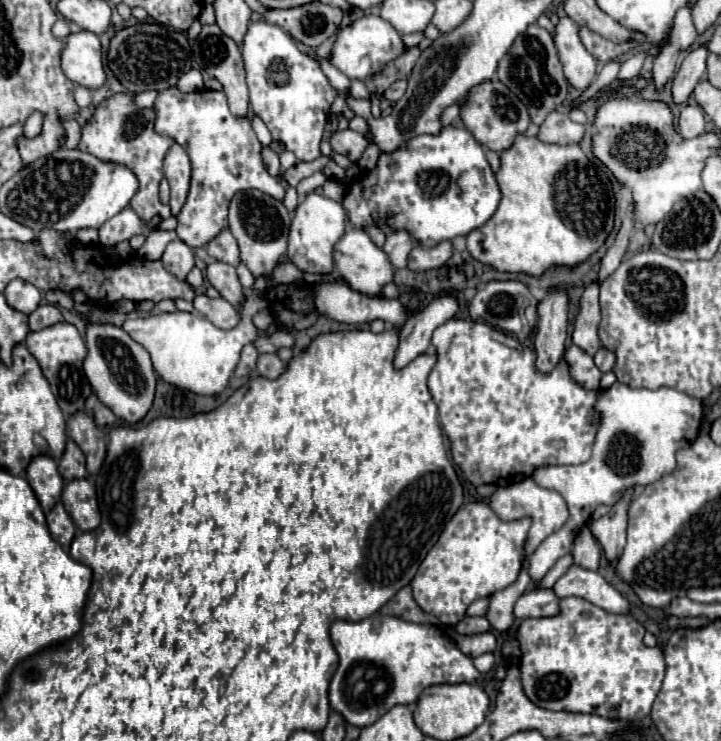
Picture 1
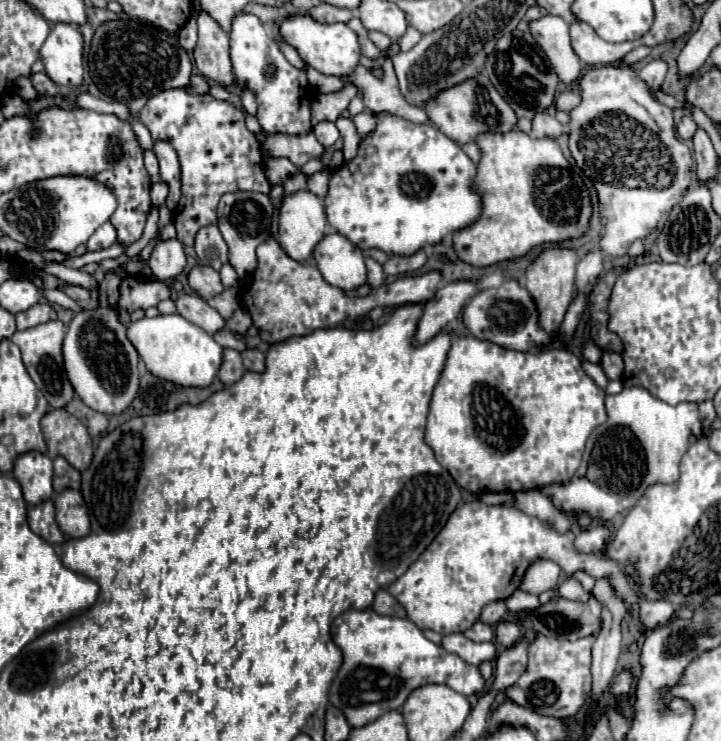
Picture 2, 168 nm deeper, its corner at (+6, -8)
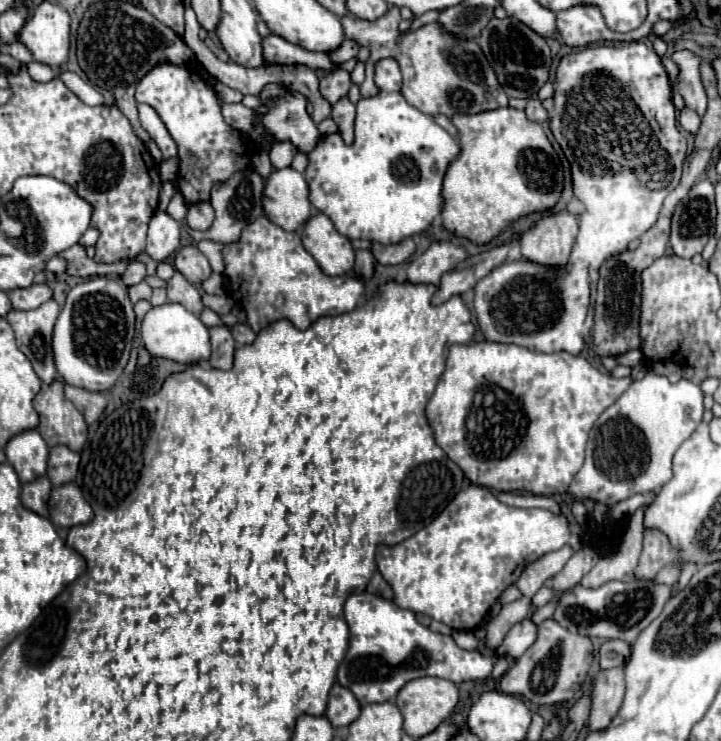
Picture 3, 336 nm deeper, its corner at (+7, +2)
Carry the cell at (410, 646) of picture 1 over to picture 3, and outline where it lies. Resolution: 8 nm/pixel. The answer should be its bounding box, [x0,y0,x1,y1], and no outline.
[337,592,493,706]

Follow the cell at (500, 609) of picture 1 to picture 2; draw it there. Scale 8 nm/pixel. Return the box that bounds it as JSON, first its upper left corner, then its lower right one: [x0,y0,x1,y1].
[496,622,520,648]

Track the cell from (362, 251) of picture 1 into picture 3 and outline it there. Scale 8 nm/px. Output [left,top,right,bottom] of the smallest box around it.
[299,214,355,276]

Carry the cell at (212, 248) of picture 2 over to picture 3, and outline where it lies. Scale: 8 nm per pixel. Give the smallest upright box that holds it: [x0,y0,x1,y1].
[185,202,215,232]

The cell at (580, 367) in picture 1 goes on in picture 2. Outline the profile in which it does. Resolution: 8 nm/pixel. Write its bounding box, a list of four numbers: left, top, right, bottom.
[584,362,608,388]

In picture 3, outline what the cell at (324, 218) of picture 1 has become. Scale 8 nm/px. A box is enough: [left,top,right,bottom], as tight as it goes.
[263,168,311,232]

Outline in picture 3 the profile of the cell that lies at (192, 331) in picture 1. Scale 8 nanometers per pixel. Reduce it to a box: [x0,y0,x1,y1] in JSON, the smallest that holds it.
[141,304,211,364]

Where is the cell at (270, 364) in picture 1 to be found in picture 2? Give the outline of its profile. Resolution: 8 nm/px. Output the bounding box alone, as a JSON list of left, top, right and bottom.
[242,348,264,372]

